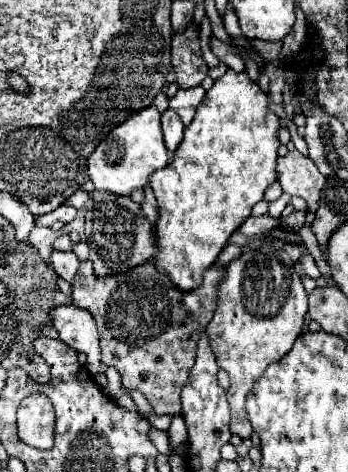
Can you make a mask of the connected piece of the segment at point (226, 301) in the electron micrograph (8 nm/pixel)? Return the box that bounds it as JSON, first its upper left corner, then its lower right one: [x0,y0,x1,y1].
[207,249,307,437]

